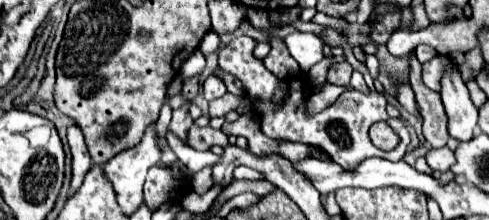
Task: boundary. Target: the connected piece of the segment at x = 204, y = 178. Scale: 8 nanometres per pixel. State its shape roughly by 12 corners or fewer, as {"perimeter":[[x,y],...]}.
{"perimeter":[[212,167],[194,173],[190,185],[204,195],[212,187]]}

